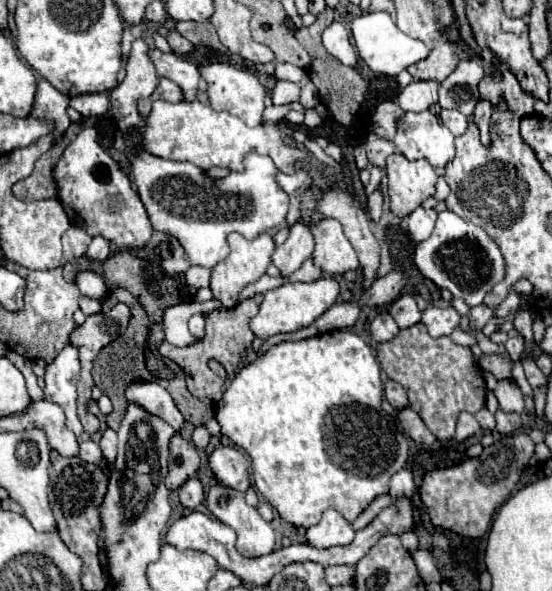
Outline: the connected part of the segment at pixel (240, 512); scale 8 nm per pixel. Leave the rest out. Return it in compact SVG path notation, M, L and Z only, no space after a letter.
M215 483L207 491L205 507L227 527L231 527L237 533L237 551L245 557L261 557L265 553L271 553L275 549L275 531L267 521L261 519L261 515L255 511L255 507L245 503L245 495L237 489L229 489L221 483Z

